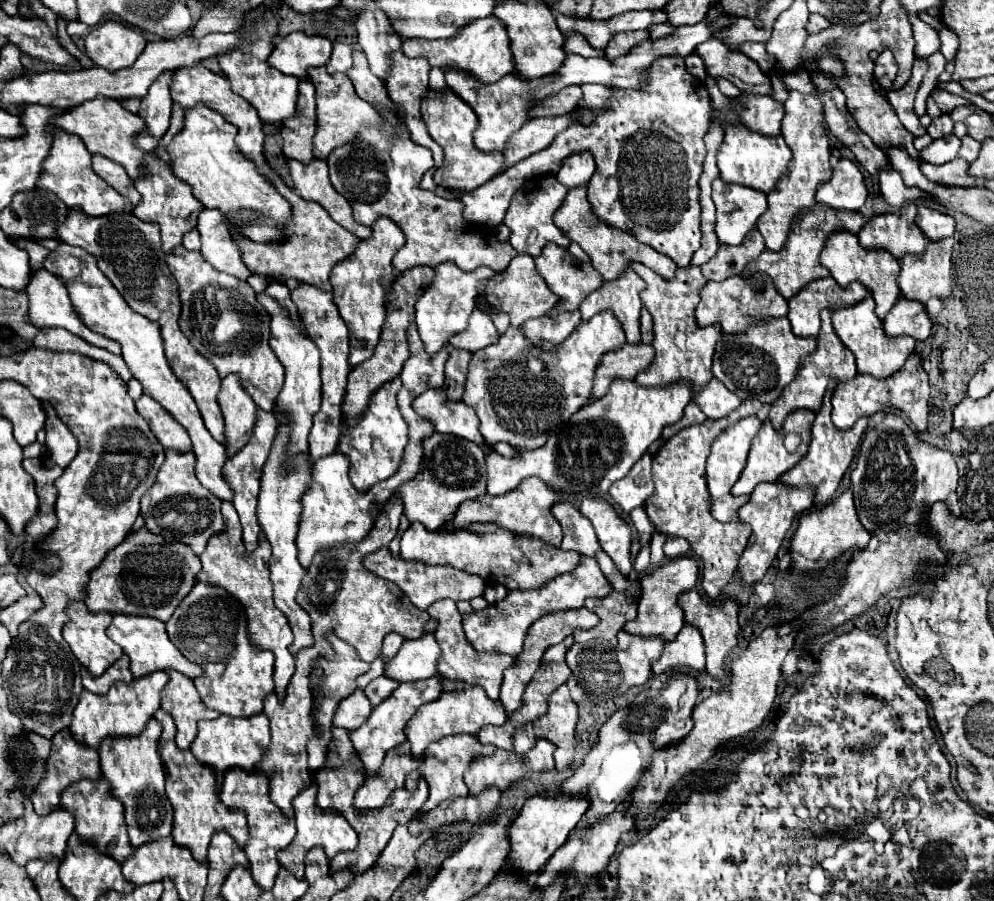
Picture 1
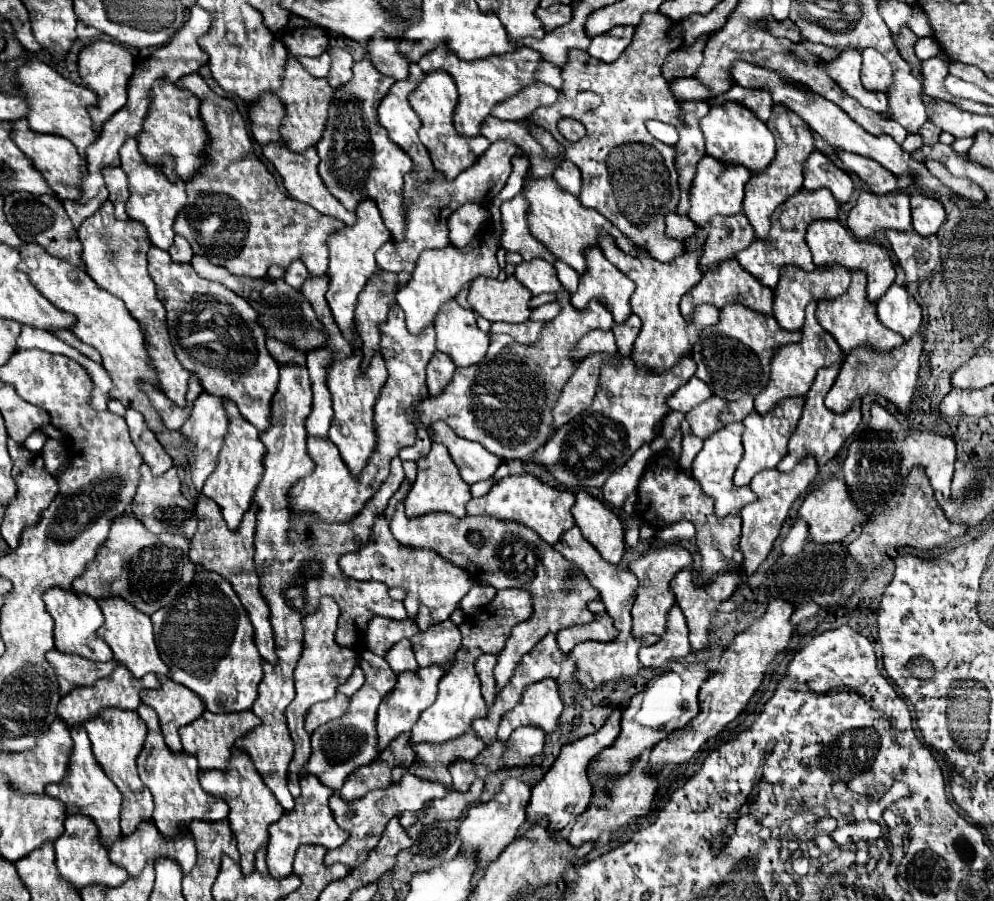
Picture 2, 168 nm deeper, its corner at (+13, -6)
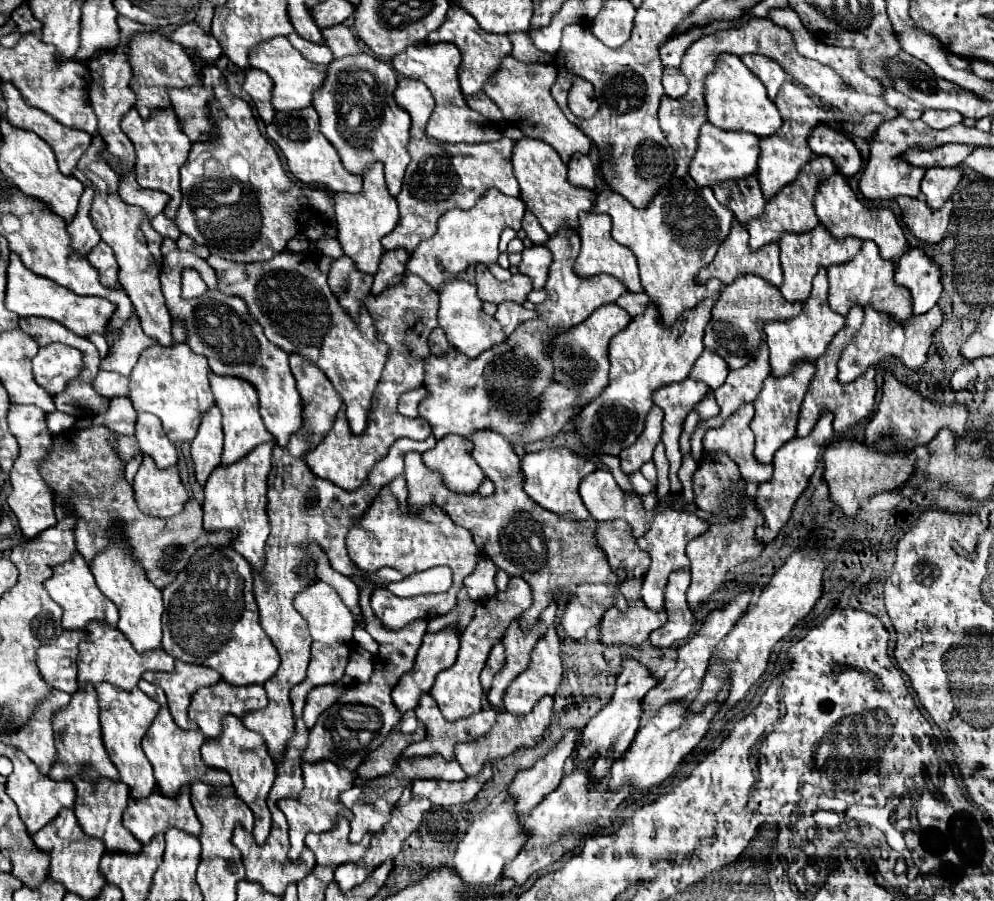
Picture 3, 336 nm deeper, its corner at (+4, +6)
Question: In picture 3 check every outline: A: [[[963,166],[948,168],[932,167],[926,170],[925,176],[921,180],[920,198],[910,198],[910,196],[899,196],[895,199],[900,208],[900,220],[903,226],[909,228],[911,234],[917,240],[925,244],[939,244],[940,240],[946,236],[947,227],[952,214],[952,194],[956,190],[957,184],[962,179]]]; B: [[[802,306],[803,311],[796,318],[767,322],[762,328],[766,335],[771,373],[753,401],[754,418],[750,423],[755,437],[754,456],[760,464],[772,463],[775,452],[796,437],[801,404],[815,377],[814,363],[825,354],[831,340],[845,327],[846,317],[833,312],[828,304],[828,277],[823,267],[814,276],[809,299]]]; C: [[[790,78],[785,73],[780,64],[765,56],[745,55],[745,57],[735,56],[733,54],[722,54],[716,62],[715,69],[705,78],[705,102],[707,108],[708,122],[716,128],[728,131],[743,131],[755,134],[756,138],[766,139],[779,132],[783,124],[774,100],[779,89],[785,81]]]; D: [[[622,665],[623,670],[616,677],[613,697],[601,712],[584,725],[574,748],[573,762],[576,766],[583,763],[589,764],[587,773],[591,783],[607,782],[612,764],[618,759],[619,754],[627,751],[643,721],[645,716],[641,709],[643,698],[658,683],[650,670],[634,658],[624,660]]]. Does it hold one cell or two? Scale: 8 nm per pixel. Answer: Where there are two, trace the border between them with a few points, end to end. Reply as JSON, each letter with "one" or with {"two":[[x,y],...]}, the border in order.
{"A":{"two":[[922,195],[926,205],[933,210],[938,209],[948,199],[951,199]]},"B":{"two":[[813,363],[800,362],[789,374],[782,377],[769,375]]},"C":{"two":[[743,58],[744,65],[760,81],[767,92],[767,96],[773,101]]},"D":"one"}

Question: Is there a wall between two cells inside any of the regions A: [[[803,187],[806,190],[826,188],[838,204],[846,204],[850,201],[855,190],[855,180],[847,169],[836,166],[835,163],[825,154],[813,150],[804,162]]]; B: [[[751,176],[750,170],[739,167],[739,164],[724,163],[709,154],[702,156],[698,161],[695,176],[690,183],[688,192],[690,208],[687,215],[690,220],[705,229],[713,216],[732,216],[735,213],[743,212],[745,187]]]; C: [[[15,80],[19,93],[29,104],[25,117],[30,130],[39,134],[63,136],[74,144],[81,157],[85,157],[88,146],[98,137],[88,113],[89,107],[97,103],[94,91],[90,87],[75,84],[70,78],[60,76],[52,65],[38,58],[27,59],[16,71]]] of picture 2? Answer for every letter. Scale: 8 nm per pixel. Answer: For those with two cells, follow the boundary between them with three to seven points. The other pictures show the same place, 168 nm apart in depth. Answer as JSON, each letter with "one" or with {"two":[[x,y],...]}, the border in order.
{"A":"one","B":"one","C":"one"}

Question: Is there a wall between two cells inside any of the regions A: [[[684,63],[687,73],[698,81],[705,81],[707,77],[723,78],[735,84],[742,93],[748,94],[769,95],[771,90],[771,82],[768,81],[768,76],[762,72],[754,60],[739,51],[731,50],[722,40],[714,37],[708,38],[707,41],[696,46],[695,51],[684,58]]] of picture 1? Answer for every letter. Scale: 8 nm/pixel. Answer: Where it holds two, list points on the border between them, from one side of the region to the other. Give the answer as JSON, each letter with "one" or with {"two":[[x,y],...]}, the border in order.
{"A":{"two":[[692,53],[702,60],[704,70],[708,76]]}}

